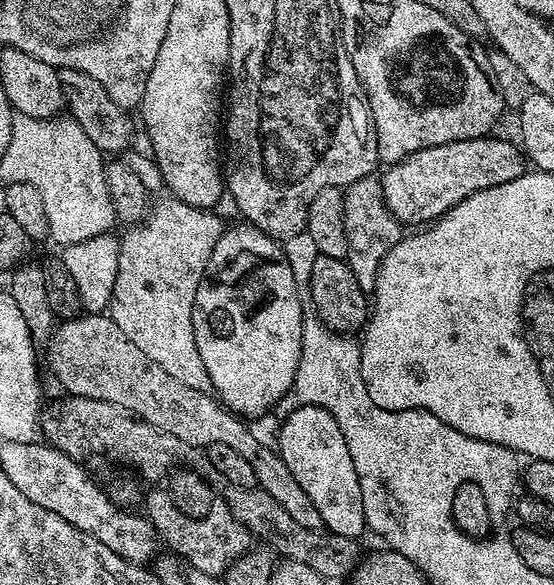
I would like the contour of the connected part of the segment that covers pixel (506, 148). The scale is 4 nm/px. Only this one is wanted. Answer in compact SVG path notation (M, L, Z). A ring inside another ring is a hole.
M495 135L417 150L404 160L390 165L386 169L387 173L381 176L385 206L389 206L391 213L404 226L427 226L457 206L457 202L469 198L469 194L477 194L477 190L489 190L489 186L501 186L501 182L513 182L513 178L521 178L525 171L522 147Z

